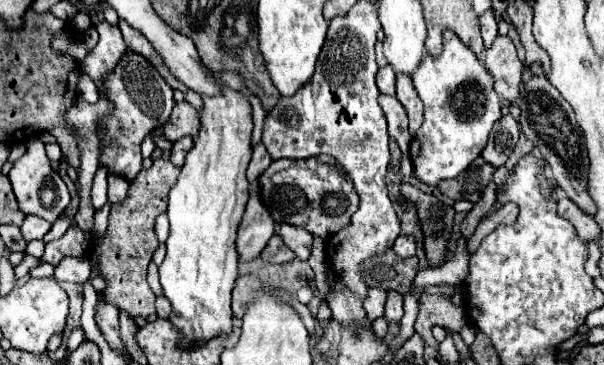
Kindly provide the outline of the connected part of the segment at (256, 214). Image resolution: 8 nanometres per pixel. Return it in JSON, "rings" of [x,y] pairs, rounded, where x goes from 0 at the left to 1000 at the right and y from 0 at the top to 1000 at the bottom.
{"rings":[[[416,510],[416,542],[402,586],[392,636],[392,696],[396,718],[416,718],[432,701],[445,652],[455,641],[455,614],[449,586],[439,575],[429,542],[429,515]]]}

